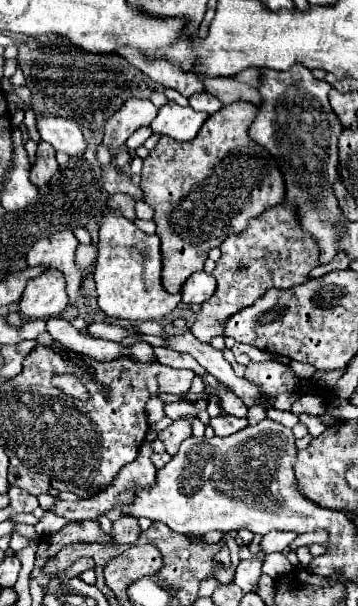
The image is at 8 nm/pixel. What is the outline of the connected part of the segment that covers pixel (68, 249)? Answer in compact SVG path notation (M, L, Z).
M60 231L60 233L54 233L52 237L36 241L26 255L26 261L30 267L50 265L64 273L66 289L68 289L68 297L72 305L76 305L82 299L80 295L82 271L74 265L76 245L78 245L78 239L74 237L72 231Z

